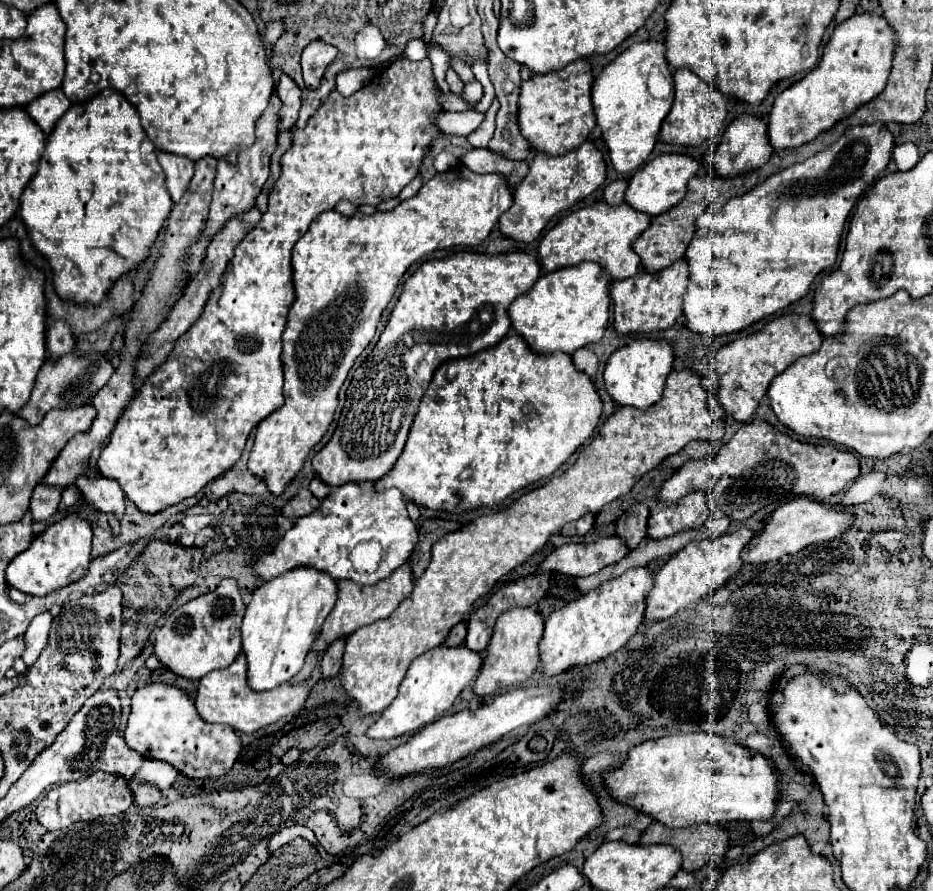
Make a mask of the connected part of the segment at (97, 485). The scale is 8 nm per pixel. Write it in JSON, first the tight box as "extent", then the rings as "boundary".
{"extent":[80,477,126,521],"boundary":[[[100,477],[88,483],[88,479],[80,479],[80,487],[84,487],[84,495],[88,495],[90,503],[94,503],[100,511],[112,513],[118,521],[122,521],[126,503],[124,503],[124,491],[116,481]]]}

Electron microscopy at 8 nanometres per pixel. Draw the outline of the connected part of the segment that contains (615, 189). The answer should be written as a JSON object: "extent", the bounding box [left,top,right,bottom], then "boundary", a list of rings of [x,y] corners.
{"extent":[604,179,626,205],"boundary":[[[618,179],[618,181],[612,181],[606,189],[604,189],[604,201],[608,205],[620,205],[624,201],[624,191],[626,191],[626,181],[624,179]]]}

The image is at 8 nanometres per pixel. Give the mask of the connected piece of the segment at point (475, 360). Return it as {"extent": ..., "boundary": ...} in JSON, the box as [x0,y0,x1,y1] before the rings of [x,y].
{"extent":[376,335,602,513],"boundary":[[[518,335],[504,337],[496,347],[464,359],[442,363],[432,377],[410,427],[406,447],[396,467],[378,479],[376,491],[396,487],[416,505],[466,513],[500,505],[512,493],[550,477],[594,433],[602,415],[602,401],[588,375],[576,371],[570,355],[534,355]]]}

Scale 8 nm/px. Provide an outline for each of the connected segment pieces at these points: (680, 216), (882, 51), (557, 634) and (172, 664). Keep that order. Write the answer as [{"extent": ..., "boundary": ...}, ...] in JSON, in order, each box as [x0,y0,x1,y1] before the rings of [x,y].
[{"extent":[632,173,714,273],"boundary":[[[704,173],[704,175],[698,175],[694,179],[690,179],[688,183],[688,191],[684,195],[684,199],[672,207],[670,211],[662,213],[662,215],[656,215],[652,217],[650,221],[650,227],[640,235],[640,239],[636,239],[632,243],[632,249],[636,251],[636,255],[640,257],[640,265],[644,271],[648,273],[656,273],[656,271],[662,271],[666,269],[668,265],[672,265],[676,259],[682,259],[684,257],[684,251],[686,251],[686,245],[692,241],[694,237],[694,225],[696,225],[696,219],[710,207],[712,203],[712,195],[714,193],[714,177]]]},{"extent":[768,13,894,151],"boundary":[[[858,13],[840,23],[824,47],[820,63],[790,89],[784,89],[770,111],[768,139],[774,151],[800,147],[850,117],[886,87],[894,57],[894,31],[874,13]]]},{"extent":[540,567,652,675],"boundary":[[[648,567],[626,571],[624,575],[602,583],[594,591],[554,611],[544,625],[540,639],[540,669],[546,675],[560,675],[578,665],[592,665],[616,653],[644,621],[644,599],[652,587]]]},{"extent":[154,579,246,681],"boundary":[[[224,579],[212,593],[188,601],[166,617],[164,625],[156,629],[154,655],[168,671],[190,681],[198,681],[214,669],[228,667],[240,655],[240,623],[244,611],[246,605],[242,603],[236,581]]]}]

